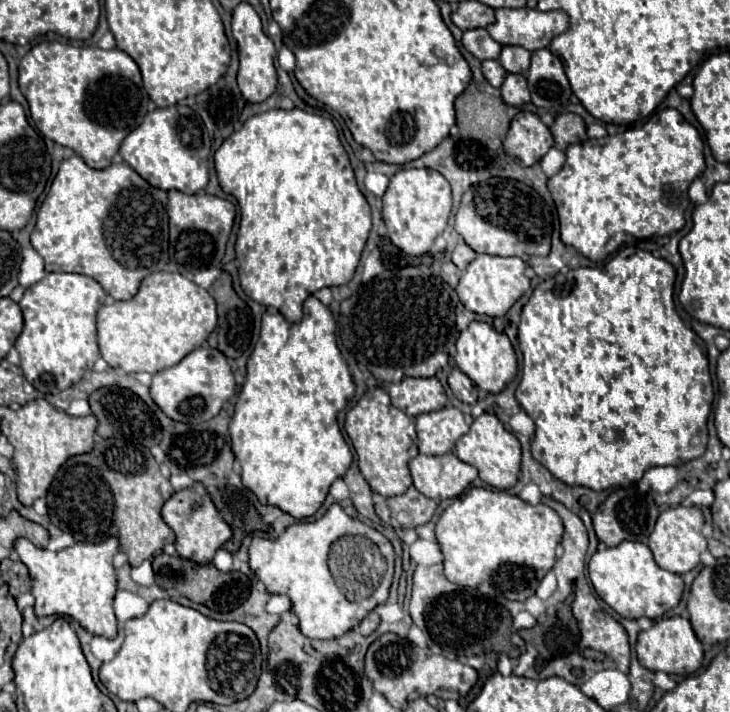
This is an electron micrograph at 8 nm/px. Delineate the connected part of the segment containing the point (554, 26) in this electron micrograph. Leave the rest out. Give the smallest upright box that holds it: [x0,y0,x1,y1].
[491,8,569,52]

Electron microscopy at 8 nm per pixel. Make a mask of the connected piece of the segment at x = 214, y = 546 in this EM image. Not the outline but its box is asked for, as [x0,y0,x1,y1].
[163,484,231,564]

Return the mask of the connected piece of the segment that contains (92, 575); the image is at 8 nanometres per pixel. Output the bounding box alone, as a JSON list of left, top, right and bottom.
[15,538,119,638]

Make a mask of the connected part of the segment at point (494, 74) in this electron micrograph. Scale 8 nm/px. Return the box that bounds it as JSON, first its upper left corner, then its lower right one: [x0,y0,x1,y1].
[483,60,507,88]

